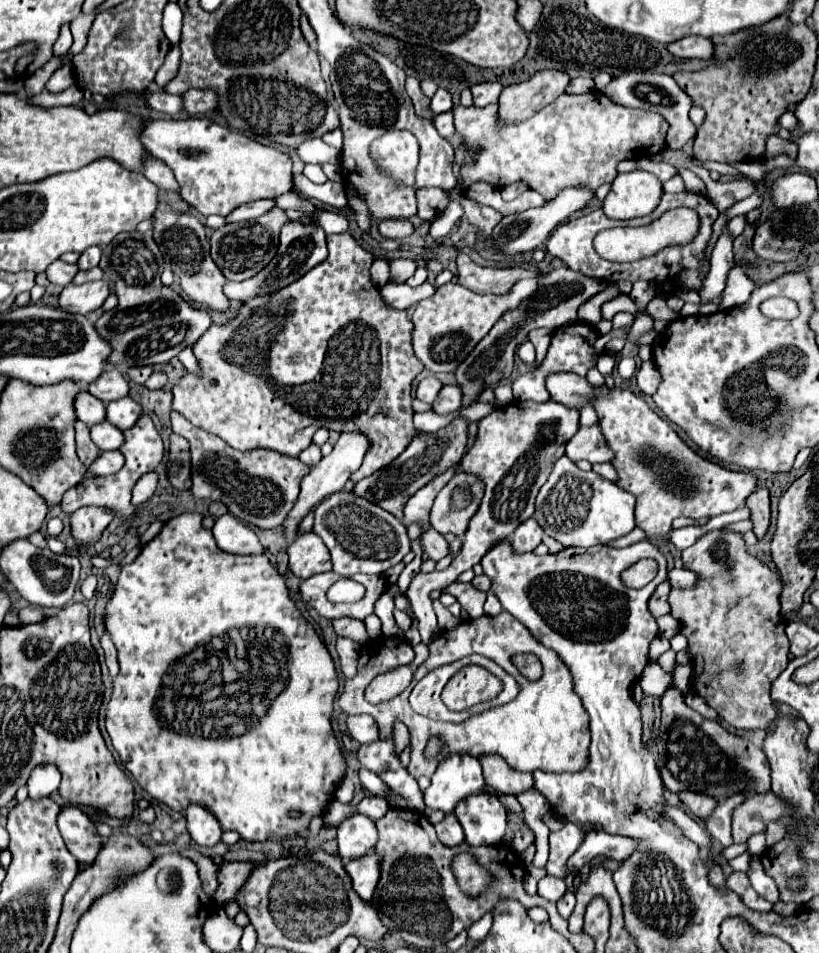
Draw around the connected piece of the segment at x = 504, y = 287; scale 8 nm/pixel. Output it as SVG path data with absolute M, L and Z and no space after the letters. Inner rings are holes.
M457 252L455 258L457 264L457 276L459 276L459 284L463 284L465 288L477 290L481 294L505 294L511 290L513 282L519 278L527 278L527 276L535 276L533 270L515 266L515 268L485 268L475 264L465 252Z

